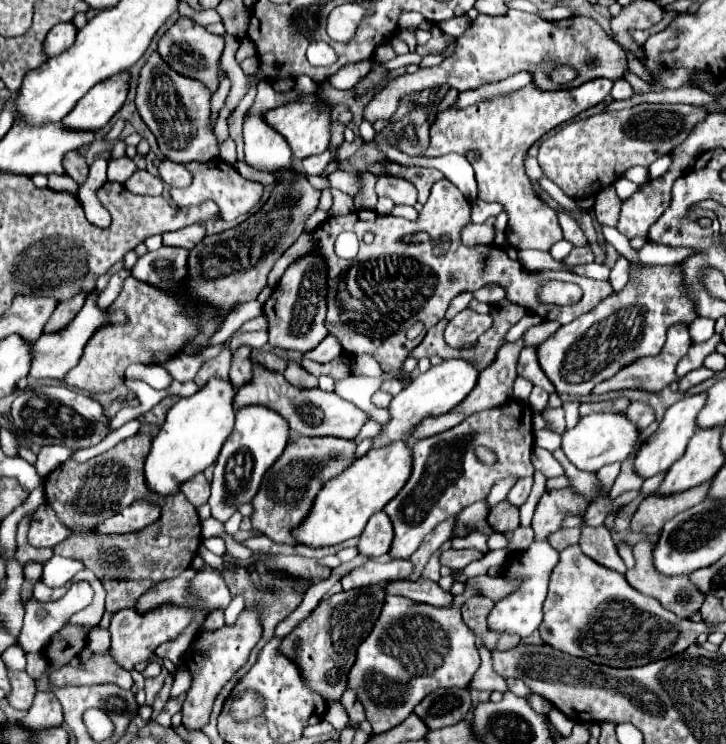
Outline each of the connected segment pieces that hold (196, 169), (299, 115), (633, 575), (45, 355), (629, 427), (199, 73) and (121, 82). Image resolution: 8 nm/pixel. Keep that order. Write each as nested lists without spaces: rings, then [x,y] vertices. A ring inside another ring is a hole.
[[[216,158],[216,160],[210,160],[208,164],[200,164],[200,162],[188,162],[186,166],[194,180],[188,188],[172,188],[170,190],[170,196],[174,200],[176,206],[180,208],[190,208],[190,206],[197,206],[202,202],[208,200],[214,200],[218,206],[220,206],[220,220],[234,220],[246,212],[250,212],[262,198],[262,184],[256,184],[256,182],[250,182],[250,180],[244,180],[238,170],[230,164],[226,164],[222,158]]]
[[[288,104],[264,114],[268,126],[280,132],[294,158],[320,154],[328,148],[330,140],[330,112],[316,104]]]
[[[648,540],[634,546],[636,566],[634,570],[626,572],[626,580],[638,592],[656,598],[664,608],[672,610],[674,614],[688,618],[692,612],[698,612],[700,604],[704,602],[704,594],[692,588],[688,576],[662,576],[652,566],[652,544]]]
[[[92,292],[86,298],[86,304],[78,312],[78,316],[68,324],[68,328],[56,332],[56,334],[42,334],[38,342],[32,348],[32,368],[30,368],[30,378],[52,378],[52,380],[62,380],[70,368],[74,368],[82,356],[84,344],[90,340],[90,336],[106,322],[106,318],[124,318],[122,312],[108,314],[106,310],[100,310],[96,306],[96,292]]]
[[[588,414],[580,422],[562,434],[562,450],[568,460],[586,472],[598,472],[602,466],[612,462],[624,462],[626,456],[640,442],[636,426],[624,414]]]
[[[180,16],[174,26],[160,38],[158,42],[158,52],[160,56],[174,68],[176,72],[184,76],[192,76],[200,82],[204,82],[212,92],[218,88],[218,78],[216,78],[216,64],[220,60],[220,54],[224,50],[224,38],[210,34],[204,26],[192,22],[186,16]]]
[[[120,72],[118,76],[112,76],[104,80],[102,84],[96,84],[76,108],[68,116],[64,116],[64,126],[76,128],[76,132],[92,132],[106,126],[106,122],[120,110],[120,106],[126,100],[128,92],[128,72]]]

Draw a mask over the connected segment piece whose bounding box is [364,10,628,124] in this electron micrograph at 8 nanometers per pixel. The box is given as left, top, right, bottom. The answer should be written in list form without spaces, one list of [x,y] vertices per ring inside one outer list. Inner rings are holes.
[[[510,10],[506,16],[480,14],[474,20],[474,24],[458,38],[456,52],[448,60],[444,60],[440,66],[418,68],[414,74],[402,74],[390,80],[388,86],[382,88],[364,108],[364,120],[372,124],[376,120],[388,120],[396,112],[398,102],[412,90],[450,84],[452,88],[466,92],[466,90],[476,90],[490,82],[504,80],[508,78],[508,74],[518,74],[522,70],[532,74],[532,84],[536,88],[557,90],[562,87],[548,80],[548,72],[552,70],[554,64],[560,62],[572,64],[578,73],[570,84],[564,86],[565,88],[575,88],[592,78],[602,78],[602,76],[610,80],[620,80],[624,70],[628,68],[624,50],[592,18],[572,16],[560,22],[546,22],[536,14],[528,14],[522,10]]]

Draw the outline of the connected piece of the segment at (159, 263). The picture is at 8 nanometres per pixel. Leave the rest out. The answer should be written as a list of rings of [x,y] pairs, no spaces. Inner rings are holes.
[[[162,246],[154,252],[146,252],[144,256],[140,256],[132,268],[132,276],[158,288],[170,290],[178,286],[180,280],[186,276],[186,258],[188,250]]]

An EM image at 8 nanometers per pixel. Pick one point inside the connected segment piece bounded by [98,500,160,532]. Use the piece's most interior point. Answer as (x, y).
(141, 513)

